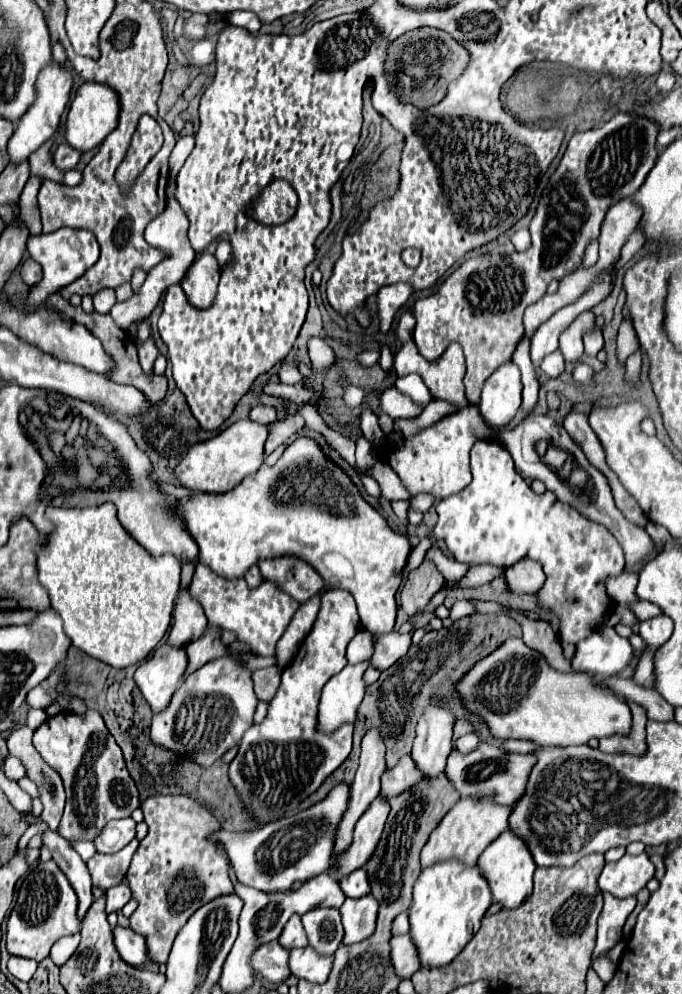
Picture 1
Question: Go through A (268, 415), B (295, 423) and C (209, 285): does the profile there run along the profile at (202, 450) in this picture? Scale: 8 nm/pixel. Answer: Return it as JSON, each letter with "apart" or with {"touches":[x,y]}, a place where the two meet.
{"A":{"touches":[256,422]},"B":{"touches":[265,441]},"C":"apart"}

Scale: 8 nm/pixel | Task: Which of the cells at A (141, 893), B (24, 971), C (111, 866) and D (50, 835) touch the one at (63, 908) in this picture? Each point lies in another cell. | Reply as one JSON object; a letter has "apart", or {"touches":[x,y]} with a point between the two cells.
{"A":"apart","B":{"touches":[25,958]},"C":"apart","D":{"touches":[70,885]}}

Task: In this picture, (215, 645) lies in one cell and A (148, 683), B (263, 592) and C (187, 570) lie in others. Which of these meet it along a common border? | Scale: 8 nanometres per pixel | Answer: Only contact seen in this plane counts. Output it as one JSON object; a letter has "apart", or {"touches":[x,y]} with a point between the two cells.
{"A":{"touches":[186,664]},"B":{"touches":[215,627]},"C":"apart"}

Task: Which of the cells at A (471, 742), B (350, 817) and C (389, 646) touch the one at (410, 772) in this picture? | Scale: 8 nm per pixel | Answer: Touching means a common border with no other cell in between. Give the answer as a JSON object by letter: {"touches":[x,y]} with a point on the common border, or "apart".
{"A":"apart","B":{"touches":[380,780]},"C":"apart"}

